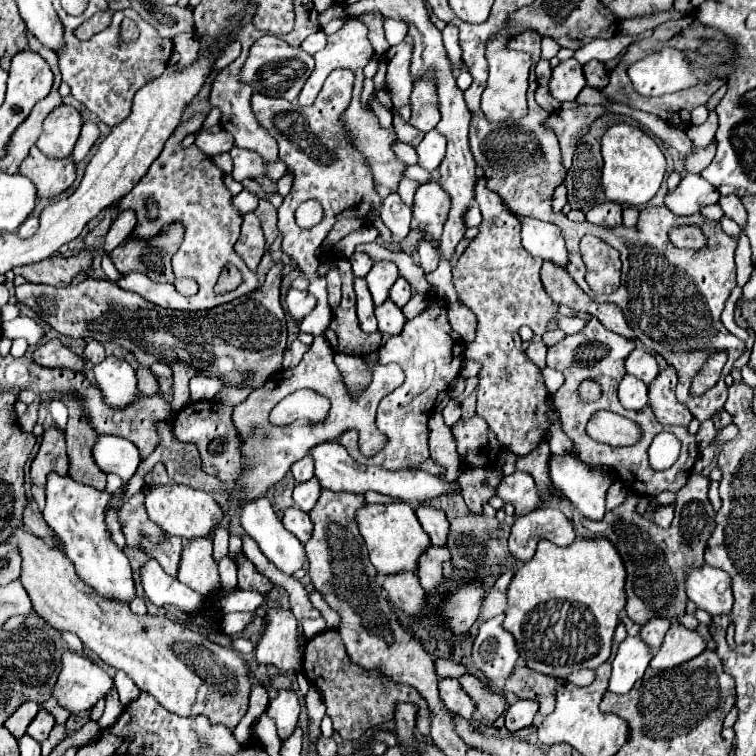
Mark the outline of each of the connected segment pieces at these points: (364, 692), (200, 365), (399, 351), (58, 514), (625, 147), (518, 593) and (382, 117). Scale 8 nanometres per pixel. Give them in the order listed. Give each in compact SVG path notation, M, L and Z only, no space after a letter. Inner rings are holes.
M324 630L306 642L304 674L312 686L322 692L322 700L328 708L334 730L344 740L360 740L368 730L374 730L380 724L392 720L396 702L414 702L418 706L418 730L422 736L430 736L430 706L426 706L422 694L410 686L390 682L374 670L364 670L362 666L352 664L336 630Z
M274 264L264 284L254 294L244 294L214 310L198 312L166 310L146 302L140 294L126 292L116 284L96 278L86 278L66 288L26 282L16 286L14 296L18 304L34 310L40 320L62 334L98 342L114 340L126 346L140 362L140 370L148 370L154 362L168 364L174 372L170 404L174 412L180 412L182 406L186 406L188 380L192 376L210 376L222 380L224 386L250 386L256 390L282 370L286 314L280 304L280 270L282 268Z
M430 298L430 306L420 316L408 320L406 326L402 328L402 334L390 336L390 340L384 346L380 346L378 362L400 364L406 374L406 380L398 390L394 390L378 406L376 426L382 434L386 434L388 442L376 456L366 458L360 452L356 430L348 430L338 438L338 442L346 446L346 450L358 464L382 466L386 470L410 470L428 460L428 444L426 444L428 426L426 424L428 424L428 418L432 416L436 394L450 386L450 382L458 376L462 368L462 360L464 360L462 340L456 332L452 332L448 316L442 312L446 312L444 302L440 298ZM422 440L424 440L424 456L422 456Z
M56 472L48 474L46 484L46 508L42 512L48 526L64 542L64 554L74 562L78 576L88 582L102 598L116 602L132 602L136 596L136 586L132 578L132 568L122 550L106 534L104 524L104 506L110 500L110 494L94 490L92 486L82 486L70 476L60 476Z
M614 124L602 136L602 158L602 186L610 202L622 206L644 206L656 196L666 172L666 158L658 144L640 128L630 124Z
M578 538L570 546L538 542L538 550L508 588L504 628L514 634L528 668L568 678L580 668L598 668L610 656L618 614L624 610L626 568L608 538Z
M372 95L370 100L370 105L373 112L379 119L380 125L384 128L392 128L393 115L390 111L386 110L379 102L376 102L374 96Z

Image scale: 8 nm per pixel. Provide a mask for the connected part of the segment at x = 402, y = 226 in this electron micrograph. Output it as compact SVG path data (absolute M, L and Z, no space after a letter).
M392 192L380 206L380 218L384 220L384 224L390 228L392 236L396 240L402 240L408 236L410 232L410 224L412 224L412 208L406 206L402 202L402 198Z

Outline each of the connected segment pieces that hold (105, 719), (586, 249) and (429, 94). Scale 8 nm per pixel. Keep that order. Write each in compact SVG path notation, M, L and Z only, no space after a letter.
M113 689L106 697L104 712L98 721L100 728L104 729L112 726L118 720L123 709L118 692L116 689Z
M584 236L580 240L580 252L587 267L586 281L590 288L599 295L612 294L621 284L622 262L618 252L596 236Z
M422 78L414 84L412 96L410 96L410 108L412 108L412 118L410 124L422 132L430 132L438 120L438 98L434 90L434 82L428 78Z

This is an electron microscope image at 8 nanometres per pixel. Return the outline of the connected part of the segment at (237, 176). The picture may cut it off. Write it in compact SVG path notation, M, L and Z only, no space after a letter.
M234 146L230 150L230 156L234 160L234 170L232 170L234 180L242 182L244 178L258 178L264 174L264 162L256 152Z

